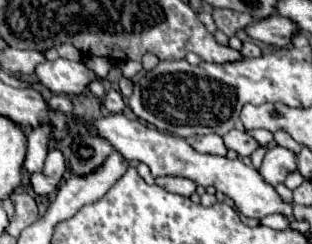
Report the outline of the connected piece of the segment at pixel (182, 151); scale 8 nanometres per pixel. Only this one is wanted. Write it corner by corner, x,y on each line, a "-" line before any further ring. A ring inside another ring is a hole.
122,113
98,117
98,119
84,119
78,117
78,121
86,127
86,131
94,137
106,139
128,163
130,161
142,161
150,167
152,177
162,175
174,175
174,177
186,177
192,179
196,185
202,187
216,187
216,191
222,191
226,197
230,197
236,205
236,209
254,219
262,219
272,213
282,213
286,217
292,217
292,205
284,203
274,187
270,187
254,167
244,165
240,159
228,159
218,155
202,155
196,153
182,137
166,135
154,127
142,125
138,119
128,119

